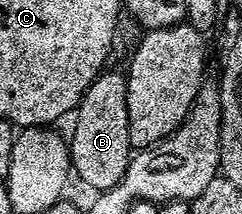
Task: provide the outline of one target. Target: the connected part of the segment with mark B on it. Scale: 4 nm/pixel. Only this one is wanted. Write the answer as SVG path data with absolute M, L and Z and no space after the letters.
M104 71L79 100L75 117L75 130L69 136L71 168L94 191L112 189L121 183L133 156L129 139L129 111L127 110L127 79L122 72Z

